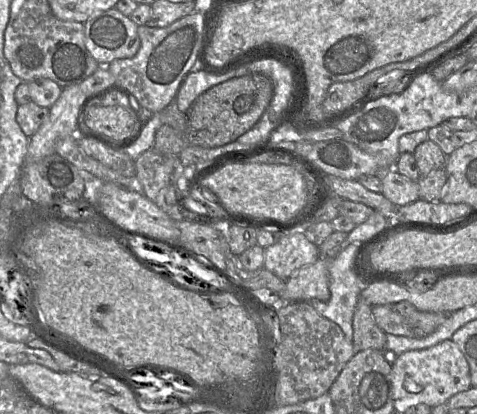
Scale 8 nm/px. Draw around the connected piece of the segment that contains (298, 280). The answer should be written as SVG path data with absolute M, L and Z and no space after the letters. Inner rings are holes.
M319 259L295 271L287 280L285 288L279 292L282 303L330 299L329 262L332 259Z

